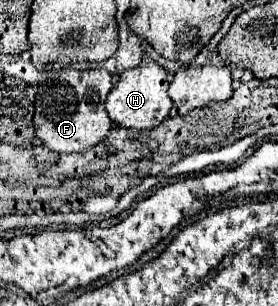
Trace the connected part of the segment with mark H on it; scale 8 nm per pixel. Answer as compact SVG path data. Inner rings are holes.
M144 53L142 61L138 67L128 69L120 75L116 87L108 93L106 99L106 113L112 119L114 125L118 127L132 127L132 129L152 129L160 125L170 109L172 109L172 99L168 97L168 73L164 67L160 67L154 59Z

